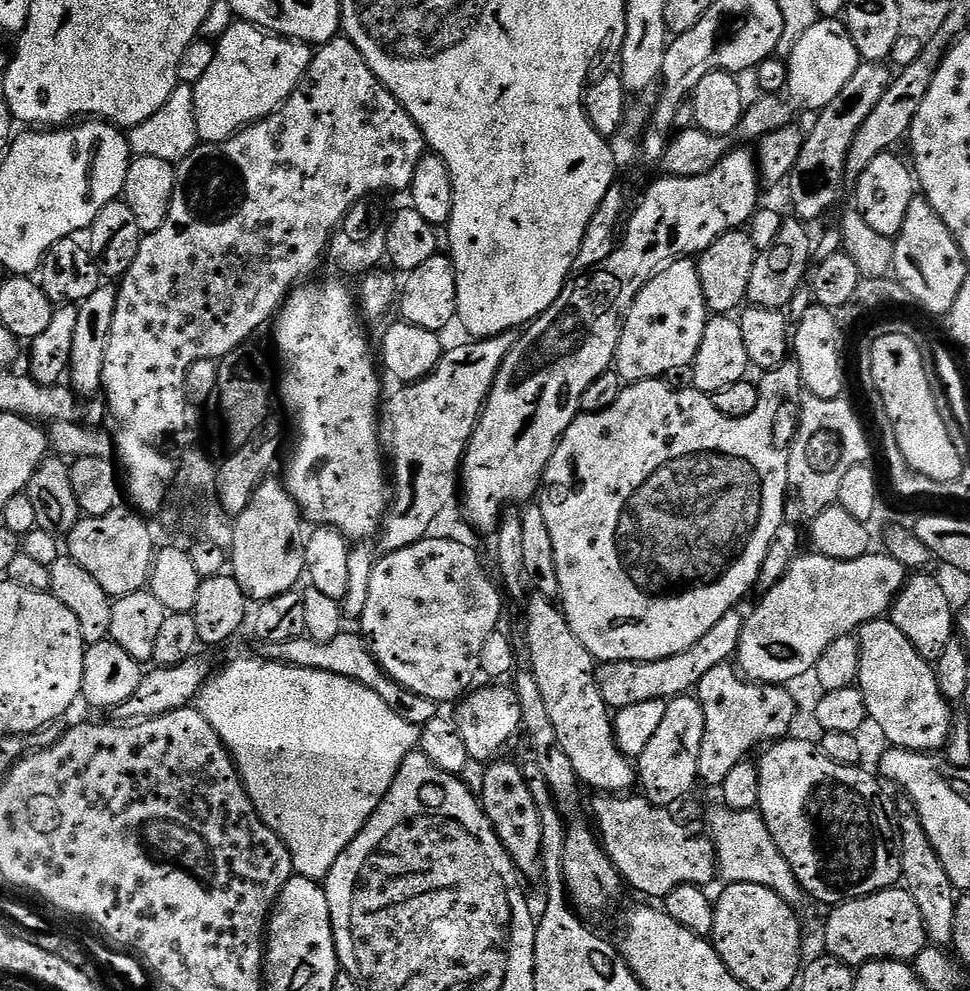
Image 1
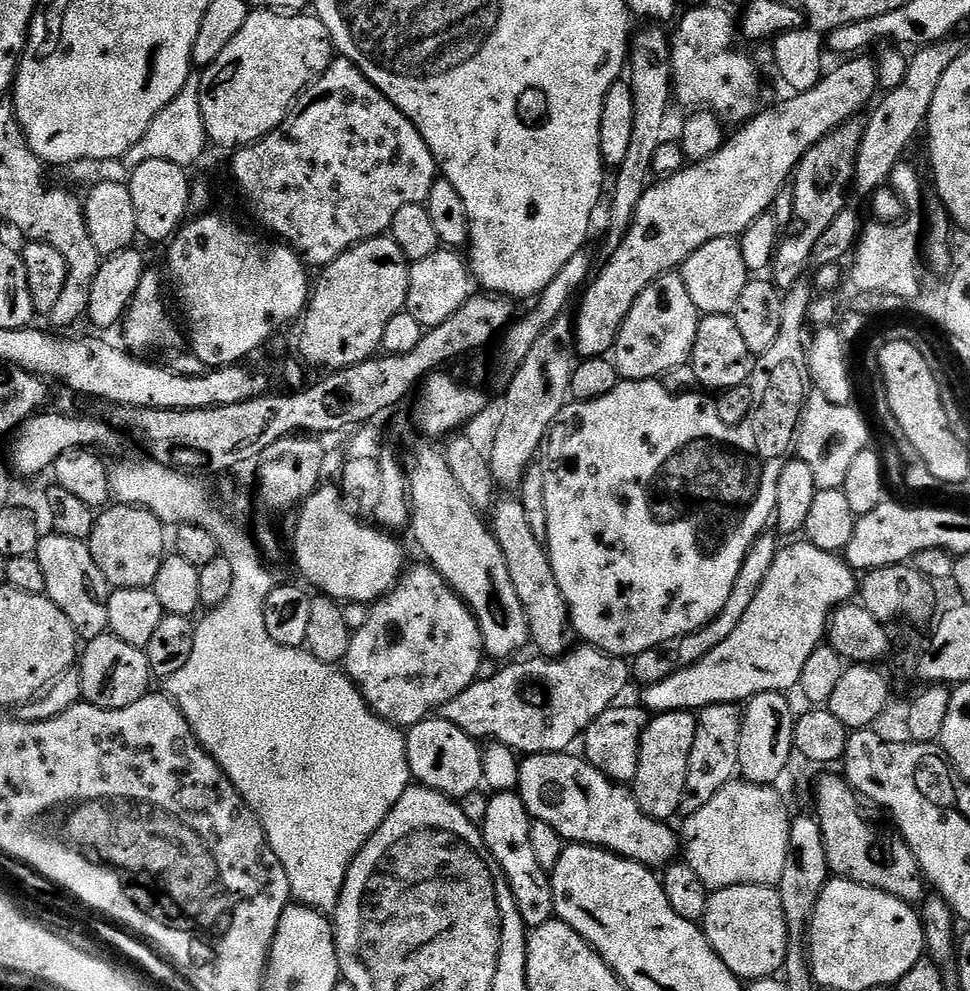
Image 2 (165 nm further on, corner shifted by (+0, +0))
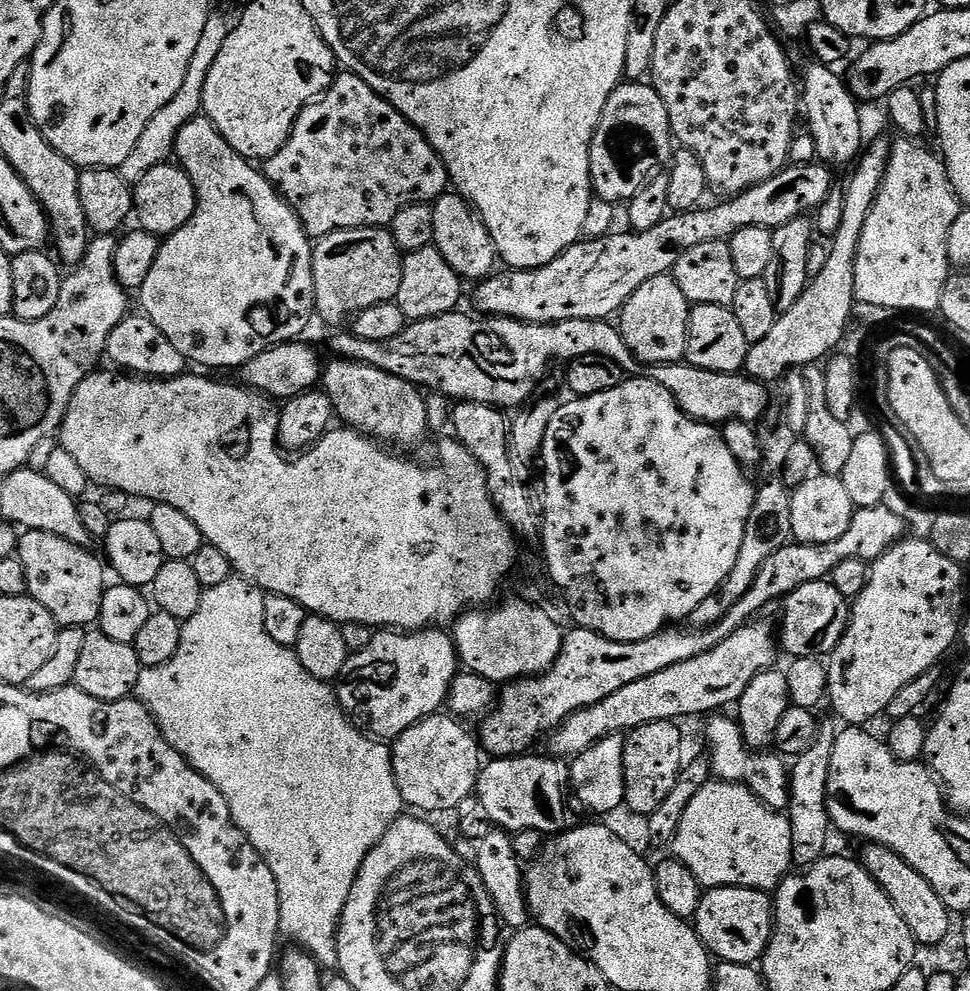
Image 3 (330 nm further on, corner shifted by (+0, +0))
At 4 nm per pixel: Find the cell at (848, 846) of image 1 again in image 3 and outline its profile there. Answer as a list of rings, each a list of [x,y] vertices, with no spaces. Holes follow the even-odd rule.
[[[871,842],[865,843],[863,847],[864,853],[859,853],[858,856],[860,863],[870,874],[870,878],[874,878],[878,886],[882,886],[894,910],[902,914],[902,922],[910,926],[910,934],[917,945],[942,943],[952,928],[954,916],[942,902],[942,898],[938,898],[934,886],[930,886],[930,882],[926,882],[926,878],[922,878],[922,874],[918,874],[918,870],[911,868],[897,852]]]

